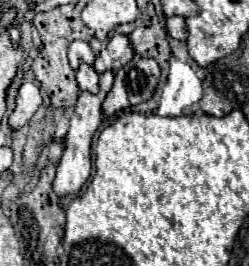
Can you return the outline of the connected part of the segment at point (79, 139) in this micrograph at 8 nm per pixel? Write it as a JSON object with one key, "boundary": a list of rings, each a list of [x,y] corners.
{"boundary":[[[111,70],[103,72],[101,80],[99,80],[99,92],[97,94],[89,94],[89,92],[79,94],[79,100],[75,104],[75,110],[73,110],[73,116],[71,116],[71,122],[69,122],[69,132],[65,136],[65,150],[63,150],[61,162],[57,164],[57,176],[55,176],[55,182],[53,182],[51,200],[59,200],[65,194],[79,192],[79,188],[91,176],[91,152],[89,152],[91,150],[91,140],[93,140],[93,134],[97,132],[101,120],[103,120],[101,104],[103,104],[107,92],[113,86],[113,78],[115,78],[115,74]]]}

